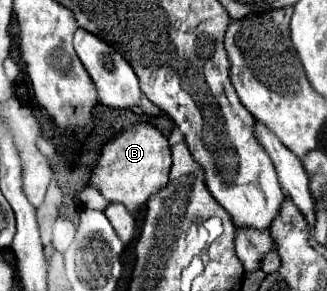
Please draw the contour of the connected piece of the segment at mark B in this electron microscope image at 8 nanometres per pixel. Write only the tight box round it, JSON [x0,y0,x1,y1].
[88,124,170,214]

